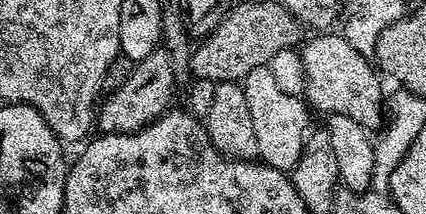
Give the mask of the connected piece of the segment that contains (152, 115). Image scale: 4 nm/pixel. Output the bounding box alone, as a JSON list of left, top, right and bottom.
[99,50,173,132]

